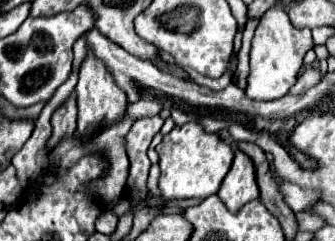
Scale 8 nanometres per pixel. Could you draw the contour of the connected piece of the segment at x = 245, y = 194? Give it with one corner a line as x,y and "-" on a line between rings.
239,150
235,152
233,166
231,166
229,174
225,176
225,182
223,182
221,190
217,192
217,196
235,214
247,202
259,198
259,188
257,188
257,182
255,182
255,168
253,168
253,162
251,162
249,156
245,156

